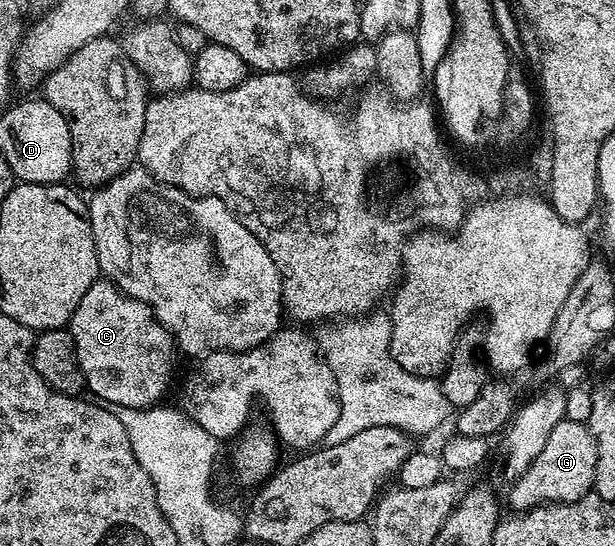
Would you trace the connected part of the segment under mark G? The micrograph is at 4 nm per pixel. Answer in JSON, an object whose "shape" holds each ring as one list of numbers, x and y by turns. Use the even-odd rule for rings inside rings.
{"shape":[[563,421,555,424,555,432,551,432,551,437,547,439,547,444,543,444,543,450,527,468,527,472,520,474,512,483,509,490,509,502,513,505,514,511,520,512,530,510,536,506,544,506,551,502,574,502,590,493,594,489,593,481,597,475,597,442,593,439,586,423,575,423]]}

